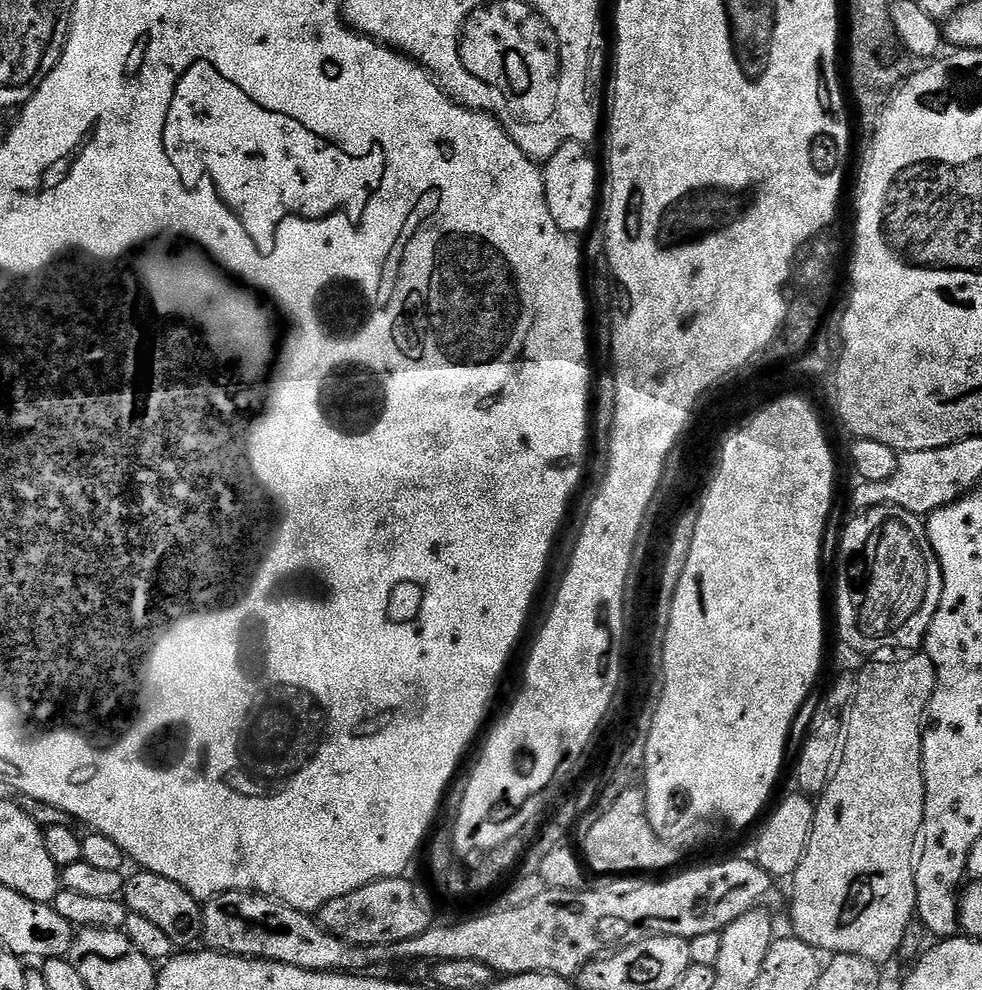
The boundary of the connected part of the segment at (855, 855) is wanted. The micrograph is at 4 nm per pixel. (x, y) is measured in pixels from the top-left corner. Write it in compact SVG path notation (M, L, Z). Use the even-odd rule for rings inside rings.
M908 654L904 660L892 660L889 664L868 664L854 680L854 695L850 700L852 713L846 716L846 731L842 736L840 765L836 768L832 780L826 790L820 793L816 804L816 817L810 834L810 842L806 846L806 854L798 866L798 870L790 878L792 884L792 928L795 939L806 942L810 947L827 954L858 954L858 958L866 958L870 962L884 966L888 959L895 957L902 944L906 926L916 916L916 857L920 827L924 821L924 728L928 704L932 700L932 692L936 689L936 667L930 658L923 654Z

